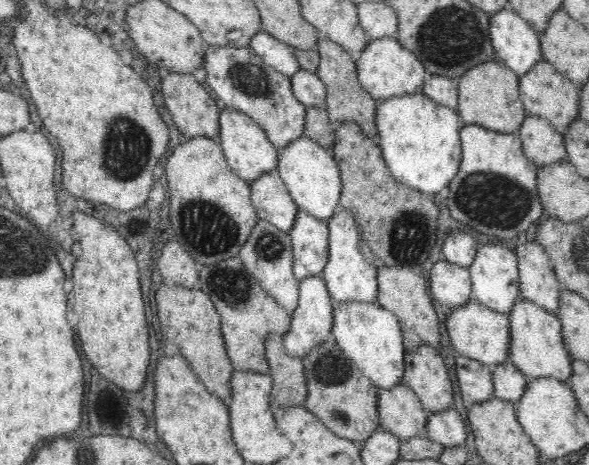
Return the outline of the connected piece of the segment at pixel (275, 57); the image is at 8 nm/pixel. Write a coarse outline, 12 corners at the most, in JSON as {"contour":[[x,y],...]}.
{"contour":[[265,30],[248,44],[267,66],[291,77],[295,48]]}

